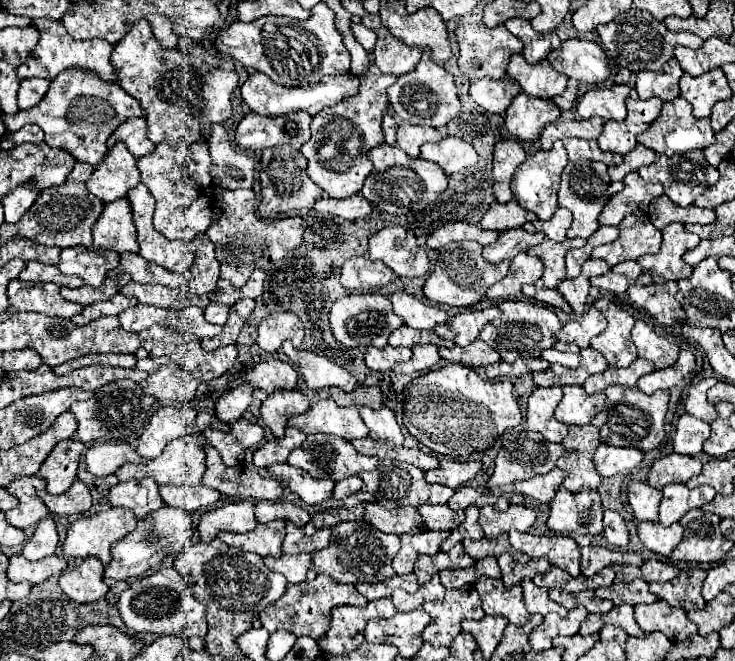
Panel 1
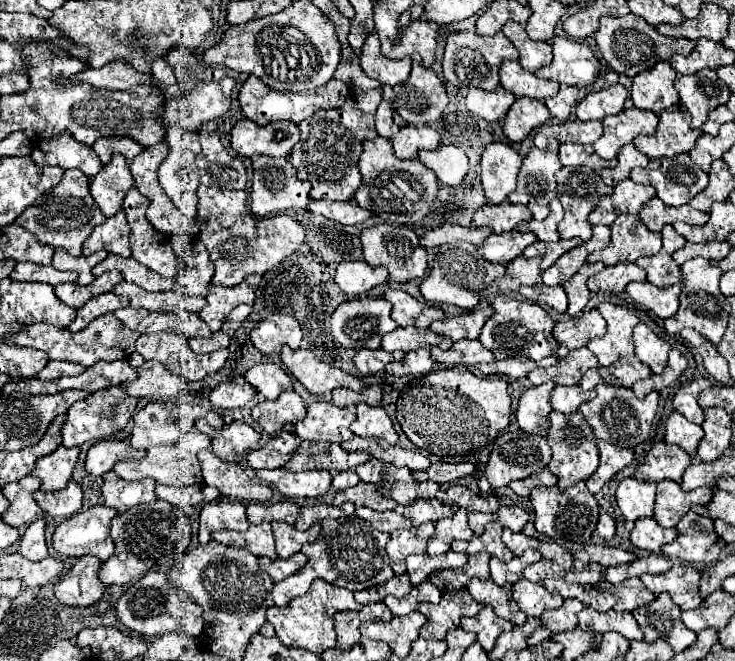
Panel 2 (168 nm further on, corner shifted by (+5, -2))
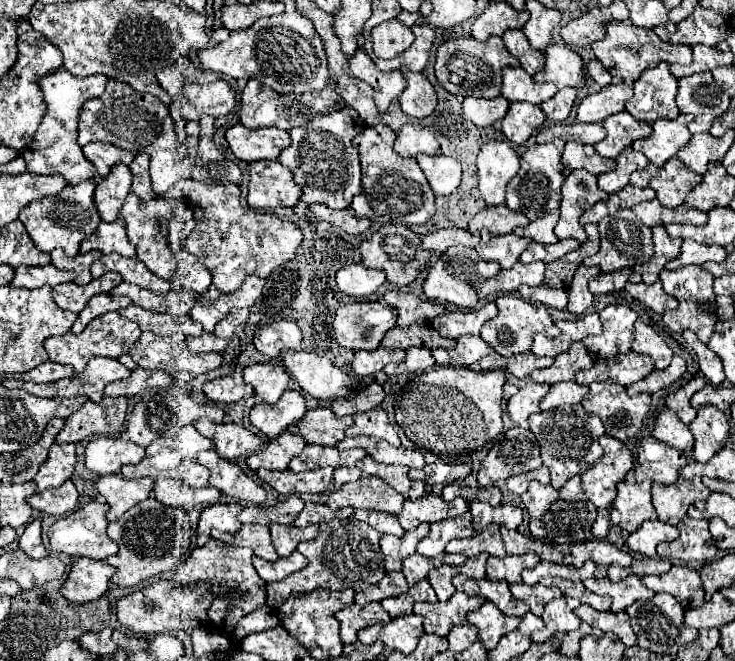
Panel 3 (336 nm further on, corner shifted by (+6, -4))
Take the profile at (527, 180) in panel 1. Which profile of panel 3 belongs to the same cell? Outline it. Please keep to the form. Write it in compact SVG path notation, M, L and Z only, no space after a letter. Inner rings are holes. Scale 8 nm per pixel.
M556 142L530 146L520 160L520 172L510 180L506 188L506 206L510 210L520 210L528 220L536 220L560 206L560 186L564 182L564 166L560 162L562 148Z

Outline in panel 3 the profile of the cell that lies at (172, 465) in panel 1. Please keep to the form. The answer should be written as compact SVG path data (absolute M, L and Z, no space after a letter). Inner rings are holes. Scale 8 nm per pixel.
M188 424L188 426L180 428L176 436L158 438L156 442L152 442L146 448L146 456L142 458L142 462L132 464L132 466L122 466L120 472L128 480L138 480L142 476L148 476L152 480L156 480L156 478L174 478L174 480L186 482L188 486L204 488L208 484L208 470L196 462L196 454L200 450L210 450L210 448L212 448L212 440L202 436L192 424Z

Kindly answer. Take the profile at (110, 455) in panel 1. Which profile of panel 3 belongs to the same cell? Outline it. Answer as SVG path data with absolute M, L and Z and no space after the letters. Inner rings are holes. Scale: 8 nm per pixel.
M98 436L86 446L86 468L98 476L118 474L124 464L138 464L144 456L144 448L124 438Z

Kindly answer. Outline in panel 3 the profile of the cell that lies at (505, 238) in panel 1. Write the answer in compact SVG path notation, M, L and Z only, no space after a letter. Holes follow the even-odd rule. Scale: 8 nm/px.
M510 232L510 234L502 234L502 236L492 236L490 242L486 242L486 244L478 244L476 252L480 254L482 260L498 262L502 268L510 268L518 262L520 254L526 250L526 246L530 242L532 242L530 238L522 238L522 236L516 236L514 232Z

